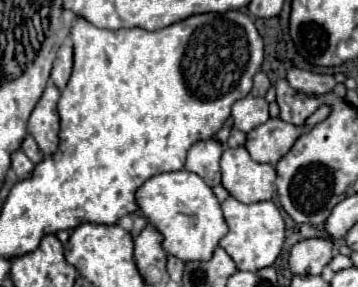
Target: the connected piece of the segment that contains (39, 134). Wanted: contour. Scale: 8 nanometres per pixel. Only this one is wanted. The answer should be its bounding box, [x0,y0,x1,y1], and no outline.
[28,83,60,155]

